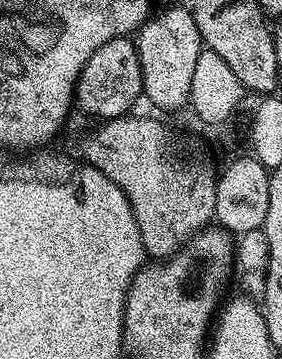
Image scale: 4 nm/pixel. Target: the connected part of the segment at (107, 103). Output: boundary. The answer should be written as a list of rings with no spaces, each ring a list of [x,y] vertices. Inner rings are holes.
[[[119,36],[96,48],[92,60],[84,64],[82,75],[74,86],[73,105],[97,120],[109,120],[129,115],[134,101],[142,97],[142,69],[137,45],[129,37]]]

